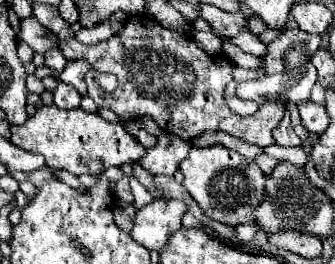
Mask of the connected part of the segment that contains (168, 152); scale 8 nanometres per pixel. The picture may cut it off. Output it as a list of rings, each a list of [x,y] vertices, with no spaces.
[[[160,134],[158,144],[146,152],[146,156],[140,160],[140,164],[152,172],[152,174],[164,174],[172,176],[180,162],[188,156],[190,142],[184,142],[182,138],[176,138],[174,134]]]

